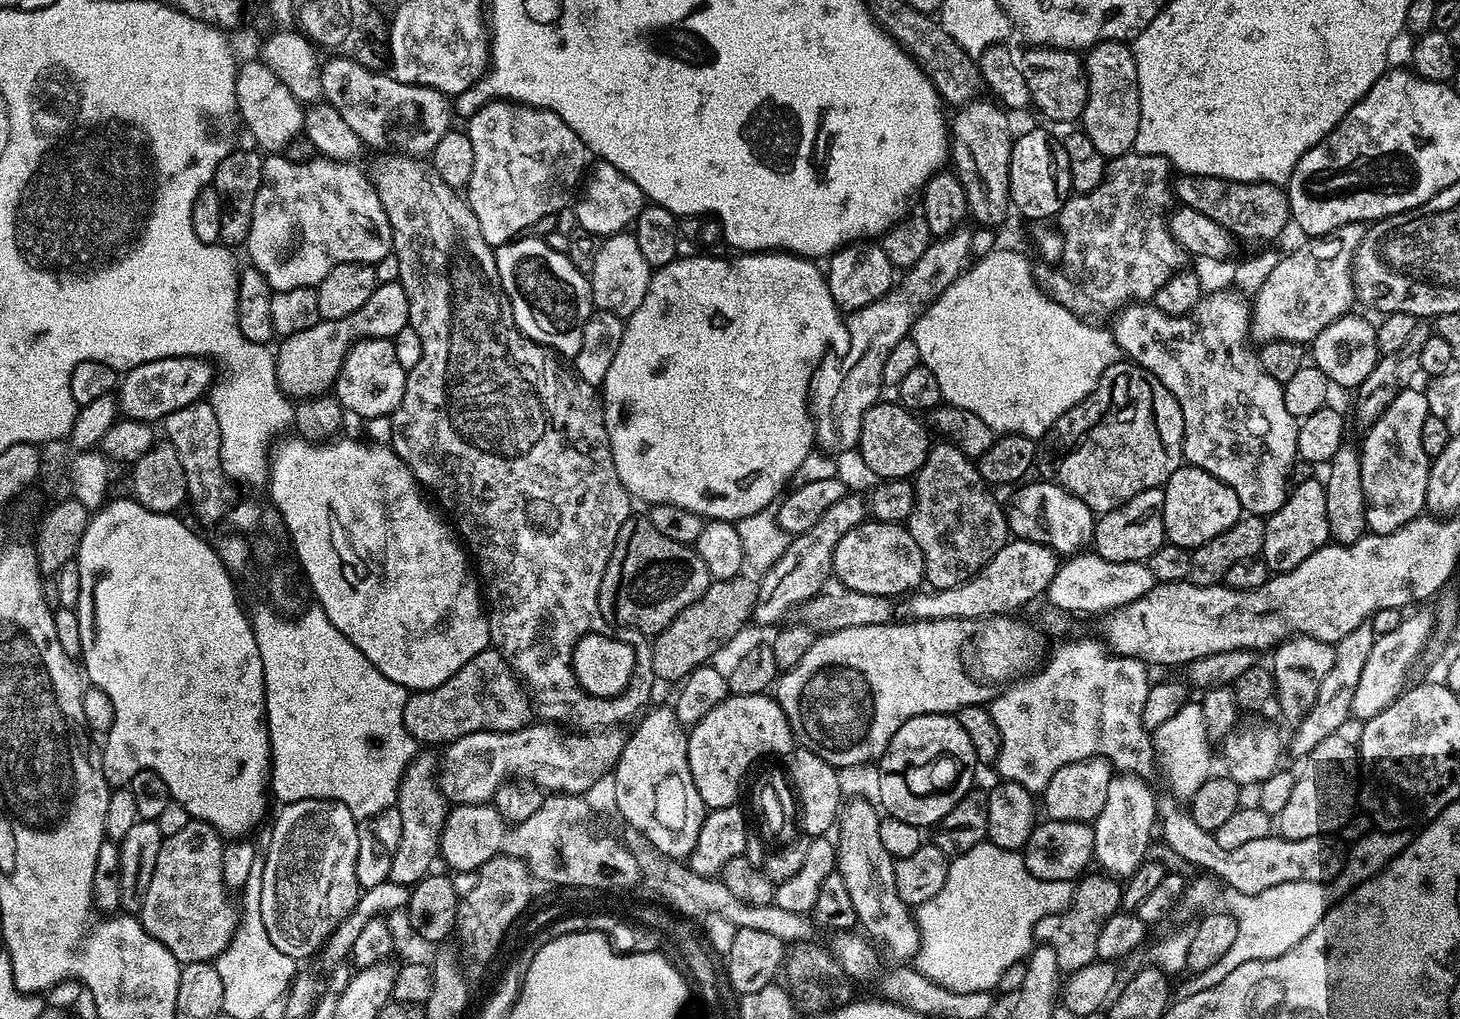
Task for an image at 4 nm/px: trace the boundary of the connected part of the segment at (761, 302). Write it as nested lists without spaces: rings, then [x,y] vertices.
[[[783,250],[740,254],[733,264],[728,260],[719,260],[716,256],[719,255],[701,254],[675,259],[664,268],[653,271],[646,298],[642,298],[642,306],[638,306],[638,310],[634,310],[634,314],[626,318],[622,343],[618,345],[618,354],[614,354],[614,363],[606,373],[602,385],[602,399],[614,466],[629,496],[637,501],[645,500],[645,505],[648,506],[673,504],[686,510],[694,510],[708,520],[735,522],[750,514],[758,514],[763,508],[772,508],[791,481],[794,470],[798,470],[802,458],[814,451],[817,443],[816,420],[808,413],[808,387],[811,386],[812,375],[823,362],[828,347],[835,340],[843,338],[845,317],[830,294],[821,265],[819,268],[816,265],[819,263],[811,259],[793,256]]]

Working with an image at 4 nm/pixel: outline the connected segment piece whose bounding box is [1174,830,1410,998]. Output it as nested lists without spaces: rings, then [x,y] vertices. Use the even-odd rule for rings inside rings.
[[[1373,830],[1367,832],[1357,844],[1347,849],[1344,868],[1333,880],[1328,880],[1325,884],[1322,882],[1282,882],[1278,886],[1270,886],[1262,890],[1262,894],[1233,895],[1230,911],[1238,922],[1238,935],[1234,938],[1230,950],[1226,950],[1226,954],[1222,954],[1222,958],[1218,958],[1218,962],[1214,962],[1206,970],[1189,975],[1187,977],[1189,980],[1182,981],[1177,988],[1175,985],[1174,992],[1177,992],[1175,995],[1183,998],[1202,994],[1202,990],[1210,990],[1210,986],[1222,982],[1222,978],[1226,978],[1230,970],[1242,966],[1242,962],[1278,958],[1286,954],[1286,950],[1298,946],[1298,942],[1302,942],[1302,938],[1306,938],[1306,934],[1310,934],[1310,930],[1314,930],[1314,926],[1322,922],[1322,918],[1332,909],[1336,901],[1347,896],[1362,882],[1373,880],[1376,875],[1383,872],[1385,866],[1408,845],[1409,839],[1407,831]]]

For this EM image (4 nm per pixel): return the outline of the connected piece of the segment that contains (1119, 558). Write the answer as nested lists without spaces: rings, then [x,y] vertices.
[[[1151,488],[1134,494],[1122,506],[1103,513],[1095,521],[1091,547],[1106,562],[1147,562],[1150,554],[1166,542],[1164,534],[1164,489]]]

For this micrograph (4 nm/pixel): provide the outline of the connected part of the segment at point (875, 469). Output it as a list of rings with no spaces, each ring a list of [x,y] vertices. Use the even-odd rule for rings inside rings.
[[[877,402],[866,410],[860,427],[858,453],[864,464],[880,480],[907,480],[915,477],[916,471],[928,457],[929,429],[920,425],[921,417],[903,408],[899,402]],[[928,431],[928,432],[927,432]]]

